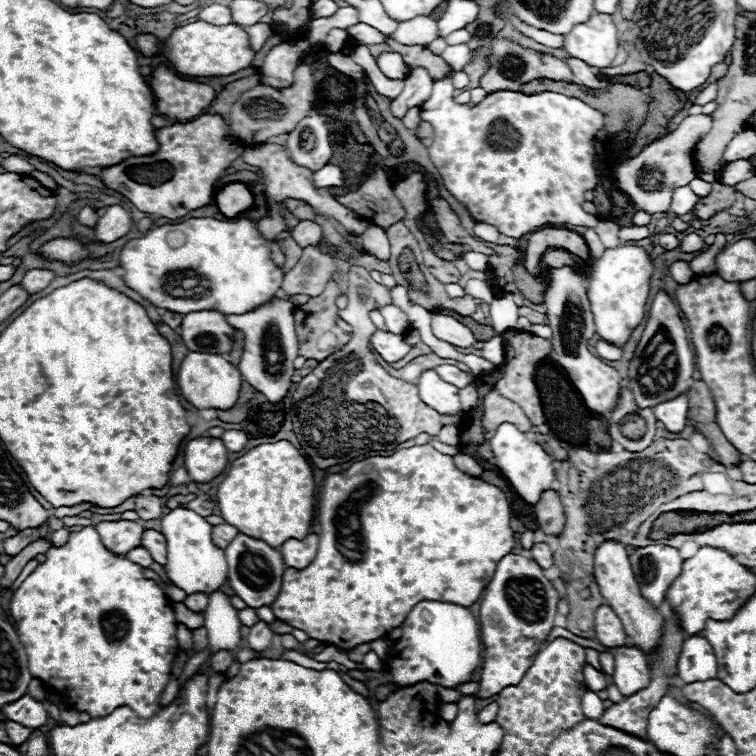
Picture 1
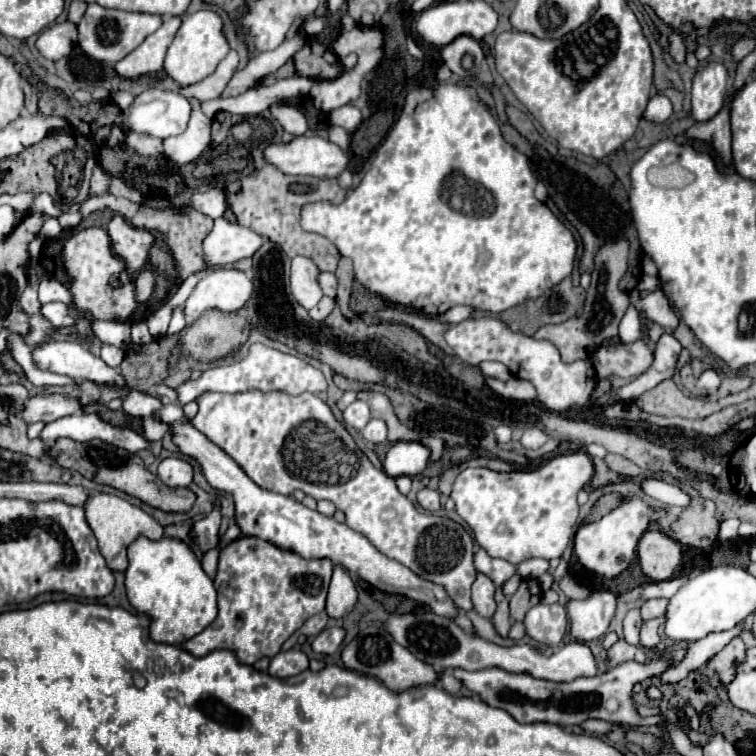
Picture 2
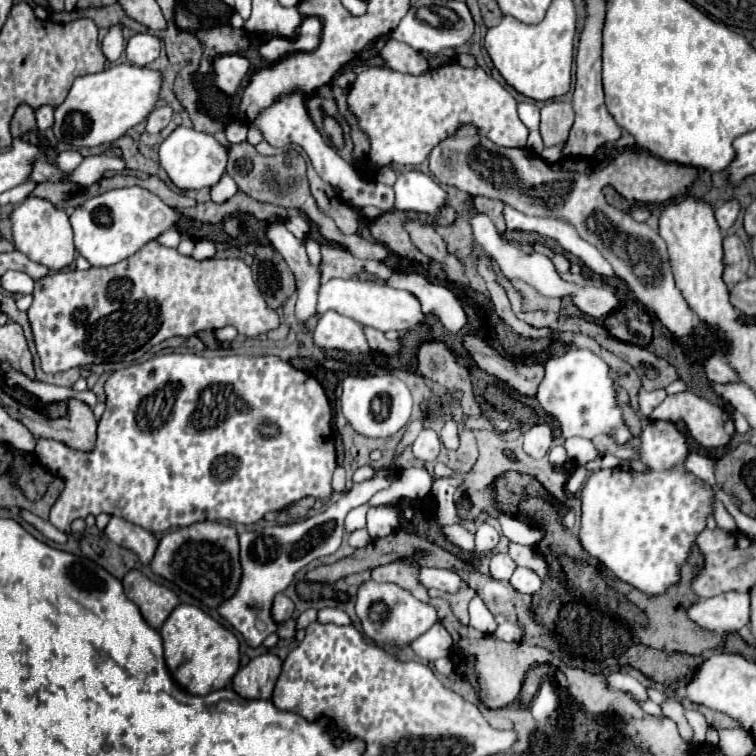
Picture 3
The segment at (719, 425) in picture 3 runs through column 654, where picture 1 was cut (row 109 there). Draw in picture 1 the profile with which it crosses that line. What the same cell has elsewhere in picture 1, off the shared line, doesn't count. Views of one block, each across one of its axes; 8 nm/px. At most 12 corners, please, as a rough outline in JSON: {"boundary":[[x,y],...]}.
{"boundary":[[420,106],[410,108],[402,122],[410,130],[420,124]]}

